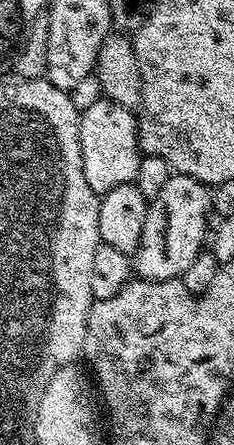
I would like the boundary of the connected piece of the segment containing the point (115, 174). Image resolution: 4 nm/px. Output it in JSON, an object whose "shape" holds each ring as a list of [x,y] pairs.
{"shape":[[[102,98],[95,101],[86,111],[80,112],[79,145],[83,153],[83,173],[87,176],[87,185],[95,189],[95,193],[103,196],[119,185],[133,183],[139,173],[139,165],[143,158],[141,143],[137,140],[137,116],[130,108],[119,105],[115,101]]]}

